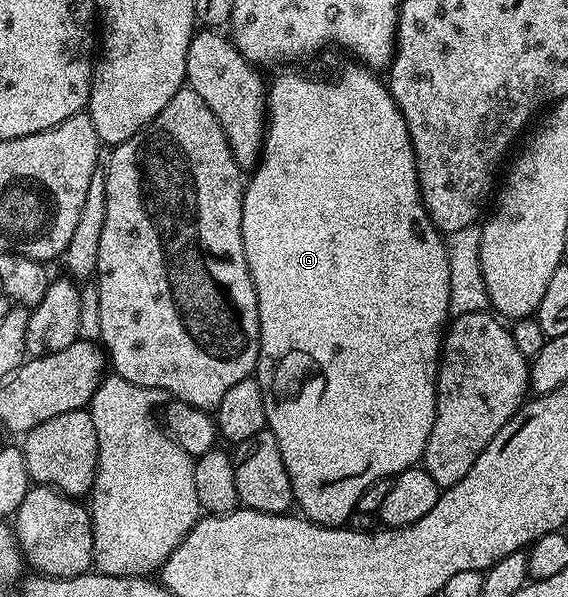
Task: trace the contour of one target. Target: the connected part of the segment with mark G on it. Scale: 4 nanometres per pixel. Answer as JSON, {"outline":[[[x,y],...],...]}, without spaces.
{"outline":[[[358,64],[351,66],[340,75],[336,81],[318,81],[315,77],[306,77],[303,73],[279,73],[275,82],[270,82],[267,94],[267,127],[263,135],[263,152],[258,165],[246,178],[243,190],[243,210],[241,211],[241,235],[245,247],[245,259],[251,272],[251,278],[257,291],[257,303],[259,304],[259,364],[257,366],[257,380],[261,387],[261,395],[265,399],[265,415],[267,416],[266,428],[277,439],[281,447],[281,459],[285,459],[285,471],[289,471],[289,479],[295,496],[294,504],[299,505],[298,512],[306,520],[314,521],[317,525],[330,525],[343,527],[359,508],[361,495],[373,483],[377,483],[382,477],[394,478],[407,469],[418,466],[423,459],[425,443],[429,439],[429,431],[433,431],[435,422],[435,380],[439,374],[439,355],[443,347],[443,335],[449,324],[449,259],[447,258],[447,243],[444,234],[435,228],[425,211],[423,196],[419,190],[419,176],[417,175],[417,163],[413,143],[409,139],[409,127],[405,127],[405,119],[393,99],[390,88],[378,81],[372,70]]]}

